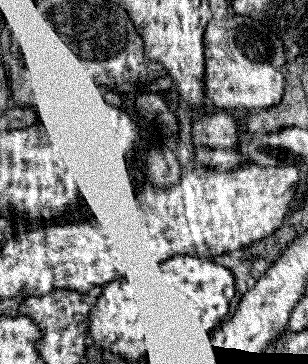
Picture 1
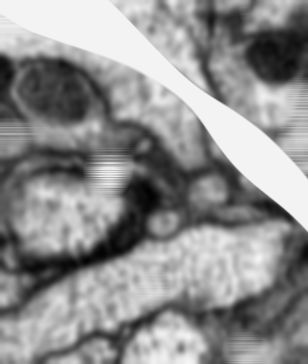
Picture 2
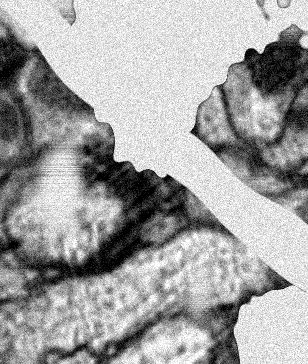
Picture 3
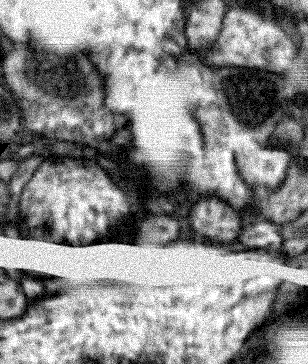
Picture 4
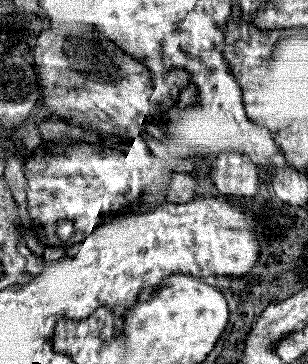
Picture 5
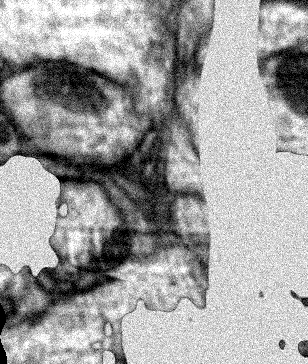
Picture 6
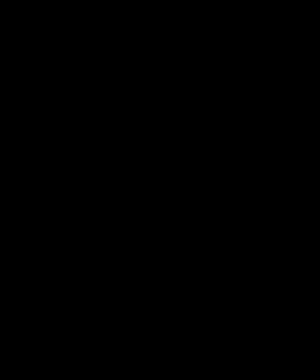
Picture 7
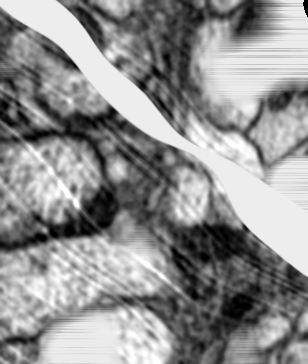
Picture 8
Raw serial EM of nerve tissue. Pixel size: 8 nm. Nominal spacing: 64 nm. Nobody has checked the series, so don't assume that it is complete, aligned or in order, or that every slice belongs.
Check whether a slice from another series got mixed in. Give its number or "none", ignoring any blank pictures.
none

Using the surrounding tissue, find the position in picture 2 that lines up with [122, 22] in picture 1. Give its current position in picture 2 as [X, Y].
[80, 84]

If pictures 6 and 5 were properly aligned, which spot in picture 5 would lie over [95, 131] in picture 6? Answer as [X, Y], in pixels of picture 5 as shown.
[111, 102]

